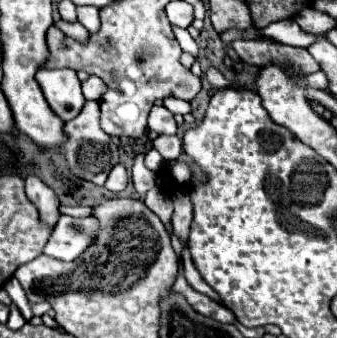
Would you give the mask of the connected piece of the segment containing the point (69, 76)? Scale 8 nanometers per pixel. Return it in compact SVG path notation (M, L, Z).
M43 68L37 72L37 82L49 102L51 110L63 120L73 120L83 108L83 94L81 82L73 70L49 70Z

